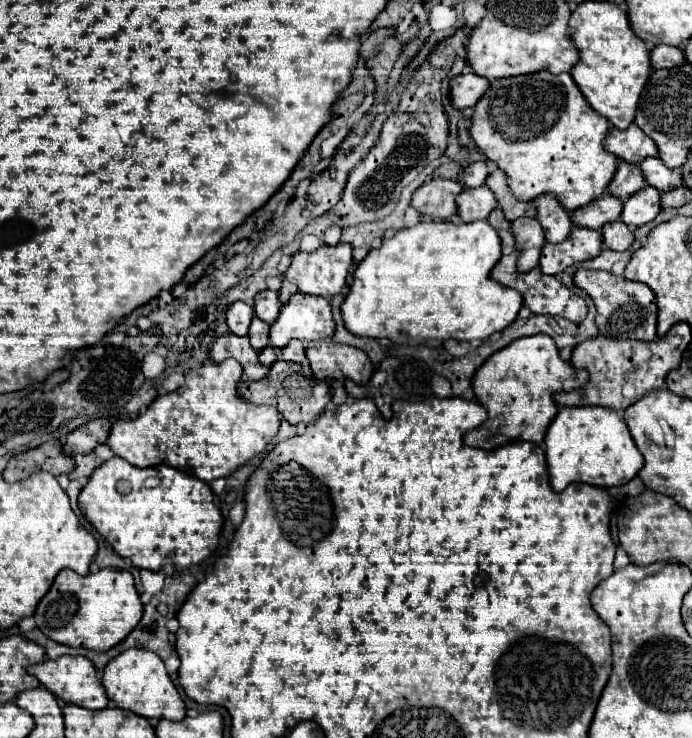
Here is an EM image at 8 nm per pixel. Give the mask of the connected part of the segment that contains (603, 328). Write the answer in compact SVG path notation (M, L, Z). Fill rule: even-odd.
M577 269L573 283L595 301L597 307L595 323L599 335L613 339L637 339L637 341L653 341L657 337L657 303L653 291L645 283L629 281L625 277L593 269Z

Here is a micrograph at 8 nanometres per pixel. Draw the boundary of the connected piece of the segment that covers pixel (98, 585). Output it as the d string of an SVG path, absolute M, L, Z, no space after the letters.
M71 569L59 571L51 589L35 609L37 627L49 639L93 651L107 651L121 643L141 621L143 603L133 585L133 575L121 569L99 569L97 573L77 575Z

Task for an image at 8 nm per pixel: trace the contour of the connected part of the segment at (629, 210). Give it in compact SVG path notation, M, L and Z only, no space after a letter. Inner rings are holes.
M651 185L643 187L641 191L631 195L623 203L621 221L625 225L635 225L635 227L641 227L641 225L653 221L657 217L657 213L661 211L659 199L661 199L661 193L655 187L651 187Z

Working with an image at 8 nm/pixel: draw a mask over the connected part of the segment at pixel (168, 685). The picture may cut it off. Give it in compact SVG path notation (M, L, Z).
M127 649L115 659L111 659L103 671L101 683L107 691L107 697L119 707L133 711L145 719L169 719L181 721L185 717L185 703L179 697L175 685L171 683L167 669L153 651L147 649Z

